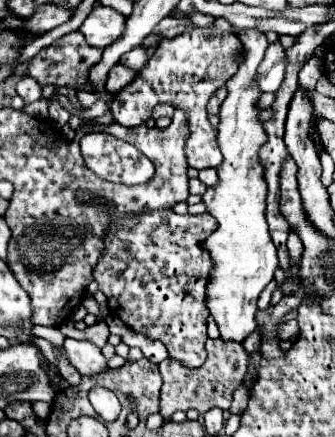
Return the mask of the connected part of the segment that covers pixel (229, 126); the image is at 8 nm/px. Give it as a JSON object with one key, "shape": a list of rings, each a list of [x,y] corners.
{"shape":[[[246,29],[238,33],[244,45],[244,61],[240,63],[238,73],[228,81],[228,97],[220,107],[220,125],[218,125],[218,143],[224,155],[224,161],[216,167],[218,183],[208,187],[202,195],[206,211],[218,221],[218,229],[208,237],[206,249],[214,259],[214,271],[208,283],[206,307],[220,329],[220,339],[242,343],[256,327],[256,301],[262,289],[274,279],[278,267],[276,247],[270,241],[268,223],[264,217],[266,209],[266,181],[264,169],[258,159],[258,151],[264,145],[266,133],[262,121],[258,119],[256,101],[260,89],[256,89],[254,75],[264,59],[268,47],[266,35],[258,29]]]}

